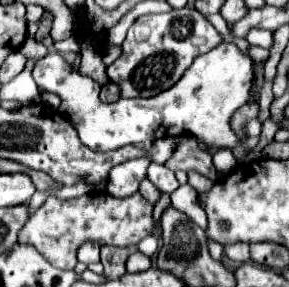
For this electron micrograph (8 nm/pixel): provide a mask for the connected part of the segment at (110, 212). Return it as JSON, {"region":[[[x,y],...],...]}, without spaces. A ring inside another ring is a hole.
{"region":[[[94,192],[72,200],[60,200],[56,196],[48,196],[48,200],[28,218],[22,226],[18,240],[36,246],[52,266],[60,270],[72,270],[76,266],[76,250],[84,242],[98,242],[100,246],[136,246],[142,238],[152,234],[154,204],[142,198],[138,192],[128,198],[114,198],[106,192]]]}

